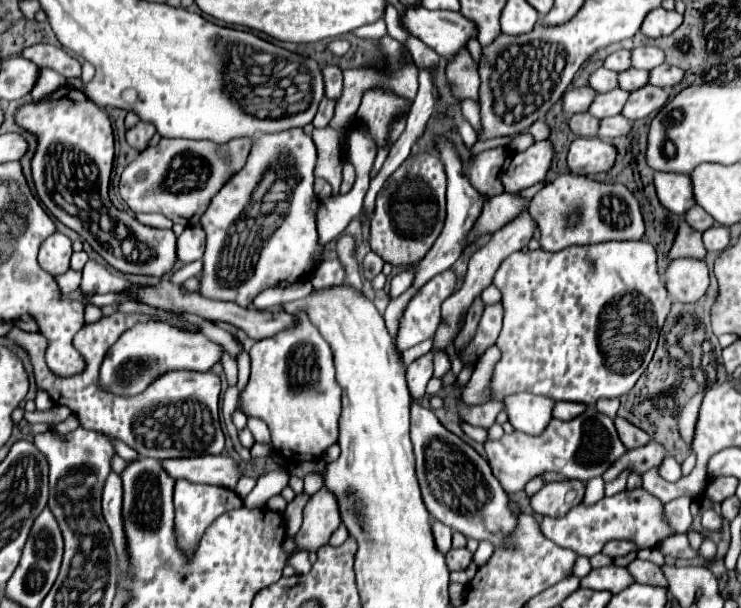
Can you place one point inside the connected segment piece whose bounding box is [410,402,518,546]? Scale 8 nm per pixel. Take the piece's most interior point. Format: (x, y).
(458, 488)

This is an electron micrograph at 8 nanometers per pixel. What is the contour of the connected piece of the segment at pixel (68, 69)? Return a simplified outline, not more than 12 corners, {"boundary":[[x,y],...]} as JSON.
{"boundary":[[36,44],[22,56],[64,78],[80,78],[80,62],[52,44]]}

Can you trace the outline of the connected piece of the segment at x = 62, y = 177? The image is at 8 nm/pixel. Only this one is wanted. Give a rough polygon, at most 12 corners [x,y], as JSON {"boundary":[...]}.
{"boundary":[[62,86],[18,106],[42,204],[112,268],[162,278],[176,236],[108,198],[106,110]]}

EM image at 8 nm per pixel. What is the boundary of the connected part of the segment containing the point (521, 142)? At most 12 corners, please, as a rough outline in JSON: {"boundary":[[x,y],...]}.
{"boundary":[[522,132],[508,148],[522,152],[534,144],[530,134]]}

